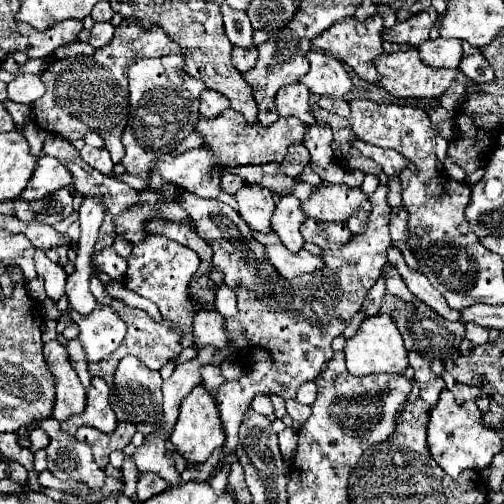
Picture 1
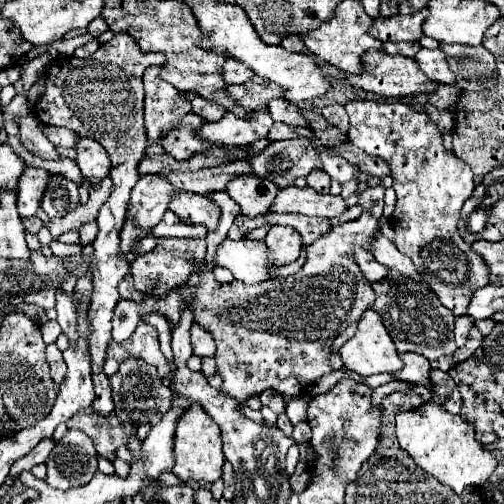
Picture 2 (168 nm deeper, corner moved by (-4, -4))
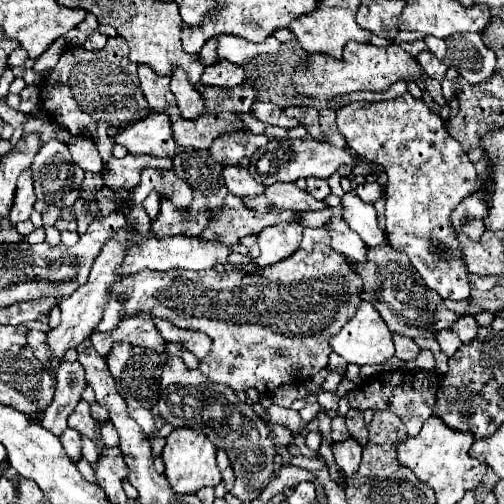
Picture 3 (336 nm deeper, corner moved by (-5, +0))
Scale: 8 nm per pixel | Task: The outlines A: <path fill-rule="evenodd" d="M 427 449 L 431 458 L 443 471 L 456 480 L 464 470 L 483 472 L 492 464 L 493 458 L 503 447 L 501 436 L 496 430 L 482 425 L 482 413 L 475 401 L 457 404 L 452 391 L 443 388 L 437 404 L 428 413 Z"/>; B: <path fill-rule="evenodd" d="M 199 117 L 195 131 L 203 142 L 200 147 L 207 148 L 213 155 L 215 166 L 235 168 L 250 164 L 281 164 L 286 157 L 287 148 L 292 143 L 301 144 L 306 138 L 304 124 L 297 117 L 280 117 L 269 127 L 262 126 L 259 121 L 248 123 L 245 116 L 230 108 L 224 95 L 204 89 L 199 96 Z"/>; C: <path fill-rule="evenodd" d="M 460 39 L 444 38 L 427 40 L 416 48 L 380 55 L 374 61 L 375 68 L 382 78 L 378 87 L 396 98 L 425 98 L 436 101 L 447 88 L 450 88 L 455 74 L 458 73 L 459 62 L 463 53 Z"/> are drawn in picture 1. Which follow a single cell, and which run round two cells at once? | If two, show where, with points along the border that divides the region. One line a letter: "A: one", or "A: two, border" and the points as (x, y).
A: one
B: two, border (229, 108), (225, 108), (216, 116), (206, 117), (203, 114), (200, 115)
C: two, border (416, 48), (418, 58), (423, 63), (435, 68), (457, 69)

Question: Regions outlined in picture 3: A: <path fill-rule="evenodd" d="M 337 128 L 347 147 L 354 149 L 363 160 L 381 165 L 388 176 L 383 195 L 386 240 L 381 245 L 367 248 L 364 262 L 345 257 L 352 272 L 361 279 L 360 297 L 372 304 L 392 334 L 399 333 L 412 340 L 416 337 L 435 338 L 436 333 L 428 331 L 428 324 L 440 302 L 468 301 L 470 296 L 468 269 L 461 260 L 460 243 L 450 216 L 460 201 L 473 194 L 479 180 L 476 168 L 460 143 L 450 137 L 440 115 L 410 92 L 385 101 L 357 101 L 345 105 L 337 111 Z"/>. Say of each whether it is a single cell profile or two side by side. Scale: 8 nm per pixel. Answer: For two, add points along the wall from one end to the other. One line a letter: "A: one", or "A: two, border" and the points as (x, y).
A: two, border (386, 238), (391, 246), (405, 254), (423, 282), (443, 299)

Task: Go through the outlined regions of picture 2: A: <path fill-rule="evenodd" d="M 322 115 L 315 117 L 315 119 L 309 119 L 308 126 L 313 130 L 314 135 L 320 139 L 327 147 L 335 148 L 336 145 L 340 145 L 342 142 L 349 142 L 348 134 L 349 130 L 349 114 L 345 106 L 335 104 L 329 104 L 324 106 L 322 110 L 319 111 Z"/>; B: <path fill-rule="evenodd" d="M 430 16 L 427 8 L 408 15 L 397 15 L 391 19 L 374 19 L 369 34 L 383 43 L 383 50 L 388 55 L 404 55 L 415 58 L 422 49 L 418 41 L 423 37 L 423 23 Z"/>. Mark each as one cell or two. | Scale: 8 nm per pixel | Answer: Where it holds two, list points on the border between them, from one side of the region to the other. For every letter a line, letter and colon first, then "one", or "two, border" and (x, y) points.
A: two, border (322, 115), (330, 124), (335, 124), (345, 132)
B: two, border (417, 42), (386, 41), (383, 44)

